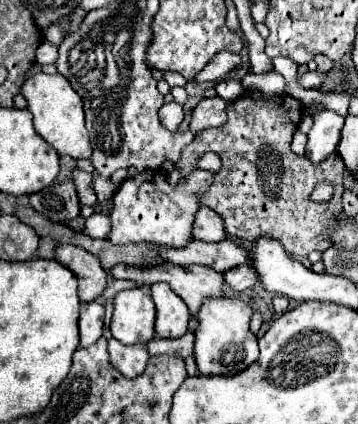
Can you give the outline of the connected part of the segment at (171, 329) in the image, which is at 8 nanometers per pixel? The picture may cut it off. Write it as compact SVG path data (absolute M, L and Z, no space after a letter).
M152 284L150 294L156 306L154 330L160 338L180 338L188 330L190 312L178 294L168 284Z

